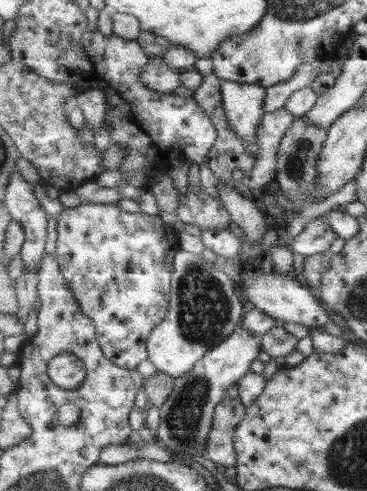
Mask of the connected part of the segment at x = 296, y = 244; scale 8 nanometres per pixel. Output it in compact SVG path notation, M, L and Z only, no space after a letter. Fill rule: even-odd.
M319 216L310 221L289 246L294 252L307 257L329 251L332 242L338 237L330 227L330 223Z

